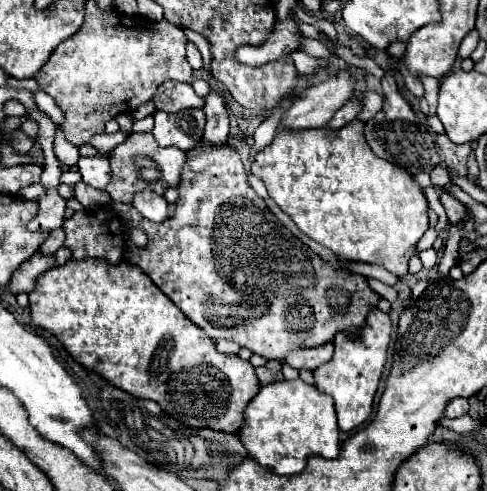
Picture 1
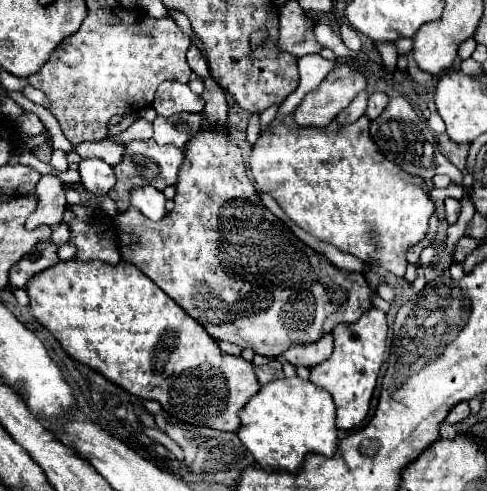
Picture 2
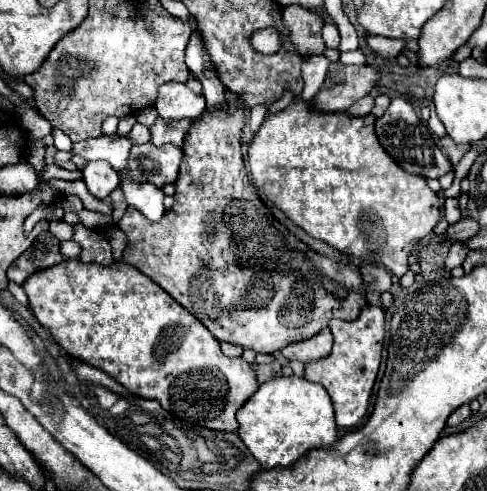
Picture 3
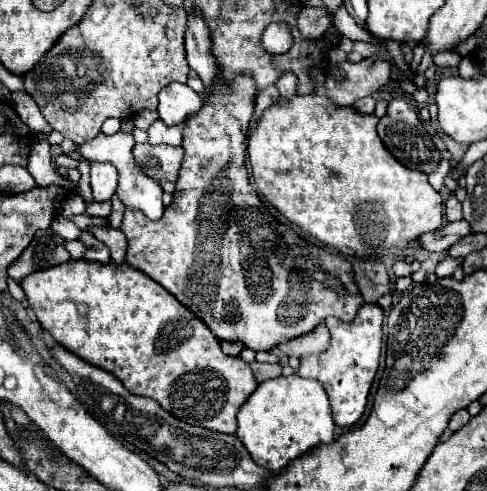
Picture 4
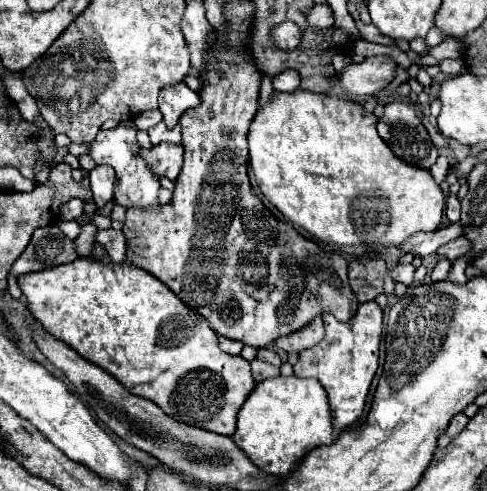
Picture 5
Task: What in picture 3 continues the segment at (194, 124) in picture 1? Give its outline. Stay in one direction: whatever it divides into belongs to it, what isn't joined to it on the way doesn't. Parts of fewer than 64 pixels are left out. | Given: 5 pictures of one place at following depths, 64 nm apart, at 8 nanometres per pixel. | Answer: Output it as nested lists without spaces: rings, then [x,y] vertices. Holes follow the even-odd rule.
[[[158,118],[152,126],[150,126],[150,142],[154,146],[162,146],[162,144],[174,144],[174,146],[182,146],[182,140],[190,128],[192,120],[176,120],[176,122],[164,122],[162,118]]]

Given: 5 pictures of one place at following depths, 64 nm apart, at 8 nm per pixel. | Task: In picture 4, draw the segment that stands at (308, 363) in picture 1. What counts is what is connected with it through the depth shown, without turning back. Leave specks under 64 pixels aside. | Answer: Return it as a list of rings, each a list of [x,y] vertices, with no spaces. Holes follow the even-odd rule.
[[[320,322],[312,332],[306,332],[304,336],[280,342],[278,348],[286,354],[286,356],[306,356],[306,354],[316,354],[316,352],[324,352],[324,348],[328,348],[328,340],[330,340],[330,332],[326,328],[324,322]]]

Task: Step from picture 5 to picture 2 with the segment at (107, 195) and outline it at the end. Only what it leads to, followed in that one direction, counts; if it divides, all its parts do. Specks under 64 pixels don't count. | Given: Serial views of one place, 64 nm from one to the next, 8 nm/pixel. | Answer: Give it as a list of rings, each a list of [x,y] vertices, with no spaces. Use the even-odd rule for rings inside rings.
[[[96,158],[80,162],[80,176],[82,176],[82,184],[86,186],[86,190],[96,196],[108,194],[112,190],[112,186],[116,184],[112,166],[106,164],[104,160],[96,160]]]

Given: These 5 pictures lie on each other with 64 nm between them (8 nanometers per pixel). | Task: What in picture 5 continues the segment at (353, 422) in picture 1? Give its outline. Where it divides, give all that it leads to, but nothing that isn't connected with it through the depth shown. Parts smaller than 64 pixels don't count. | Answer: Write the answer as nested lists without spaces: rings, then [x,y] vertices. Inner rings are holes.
[[[364,302],[358,306],[356,316],[348,322],[338,322],[332,314],[324,312],[324,338],[320,344],[306,348],[298,354],[298,362],[294,364],[294,374],[300,378],[316,378],[330,400],[334,428],[346,428],[362,414],[366,396],[372,384],[372,378],[378,368],[378,350],[382,336],[382,310],[376,302]]]

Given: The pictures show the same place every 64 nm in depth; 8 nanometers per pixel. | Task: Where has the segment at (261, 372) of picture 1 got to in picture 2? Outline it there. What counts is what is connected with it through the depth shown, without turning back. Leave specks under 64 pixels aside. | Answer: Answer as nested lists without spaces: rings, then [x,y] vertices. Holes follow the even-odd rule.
[[[272,360],[272,362],[264,364],[264,366],[254,366],[254,370],[256,370],[256,376],[258,376],[260,384],[268,384],[268,382],[284,376],[282,374],[282,364],[278,360]]]

